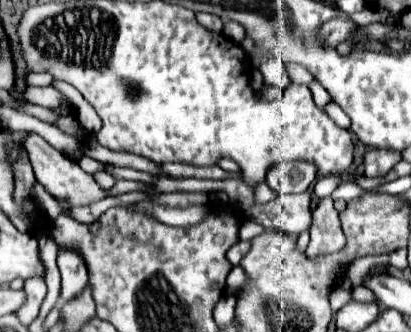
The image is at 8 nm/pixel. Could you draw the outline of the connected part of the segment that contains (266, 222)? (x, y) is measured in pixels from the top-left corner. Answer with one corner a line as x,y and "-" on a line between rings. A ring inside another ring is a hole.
311,190
301,194
281,194
275,200
249,208
249,218
257,224
269,228
279,228
287,234
299,236
311,226

